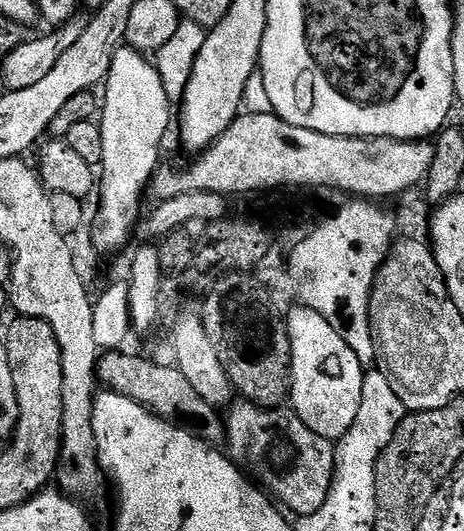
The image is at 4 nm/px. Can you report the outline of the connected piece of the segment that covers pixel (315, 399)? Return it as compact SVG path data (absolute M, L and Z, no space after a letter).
M298 304L290 315L285 315L284 321L292 348L288 402L293 413L312 432L331 440L343 438L348 428L352 428L352 420L356 420L360 408L364 367L356 360L356 352L340 340L340 332L320 312Z

